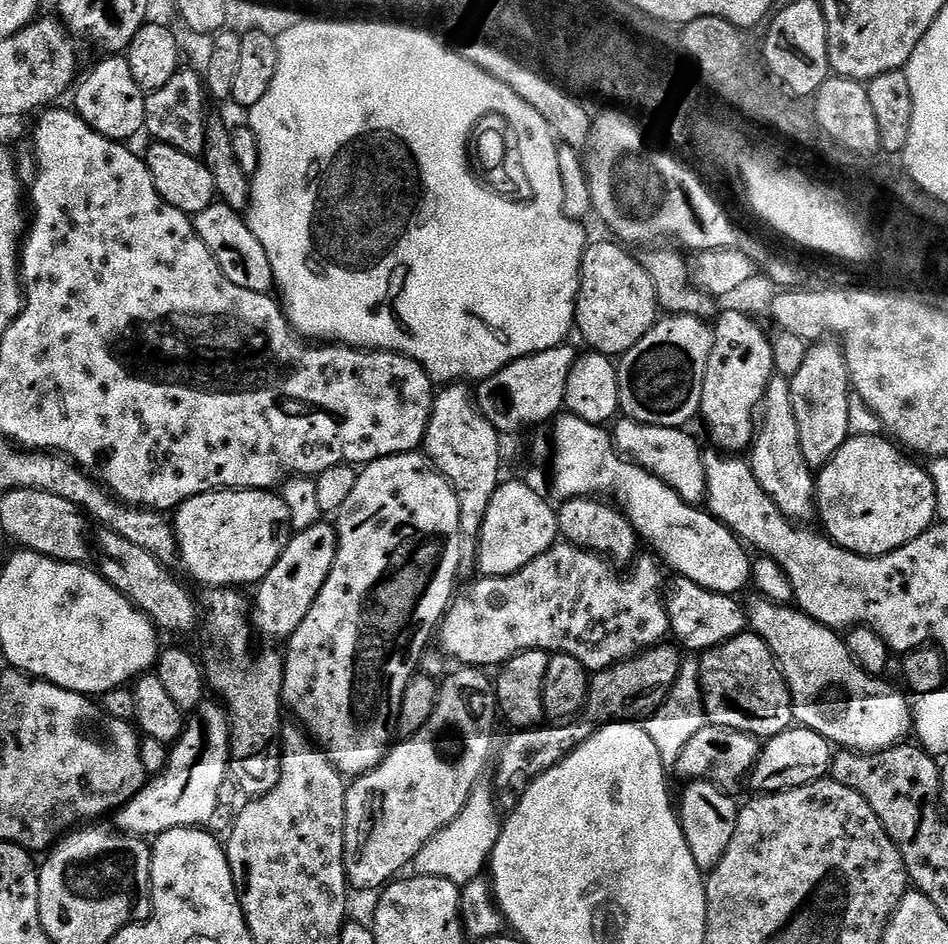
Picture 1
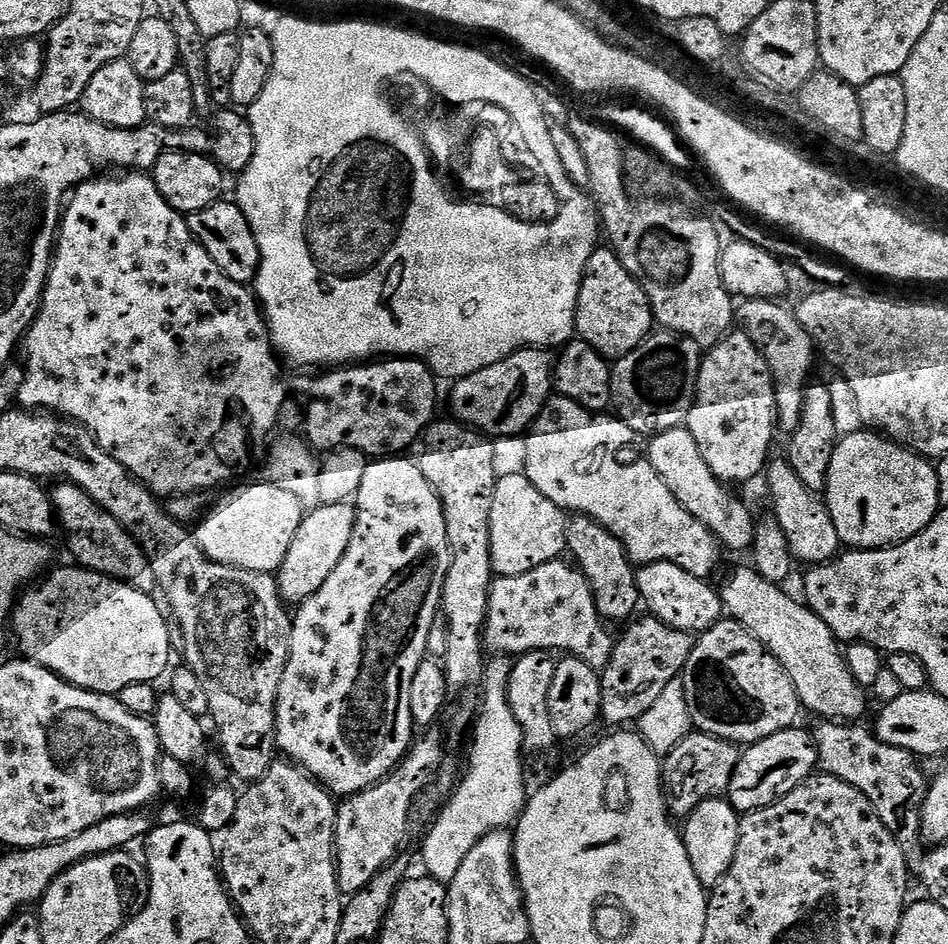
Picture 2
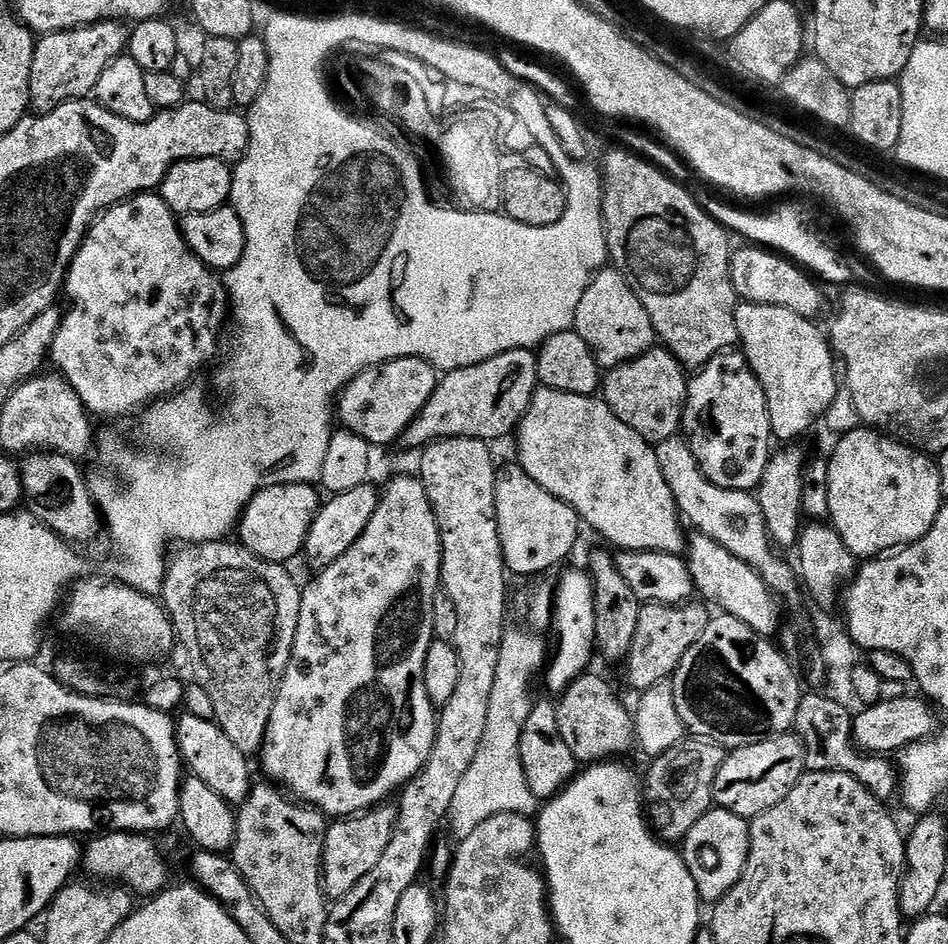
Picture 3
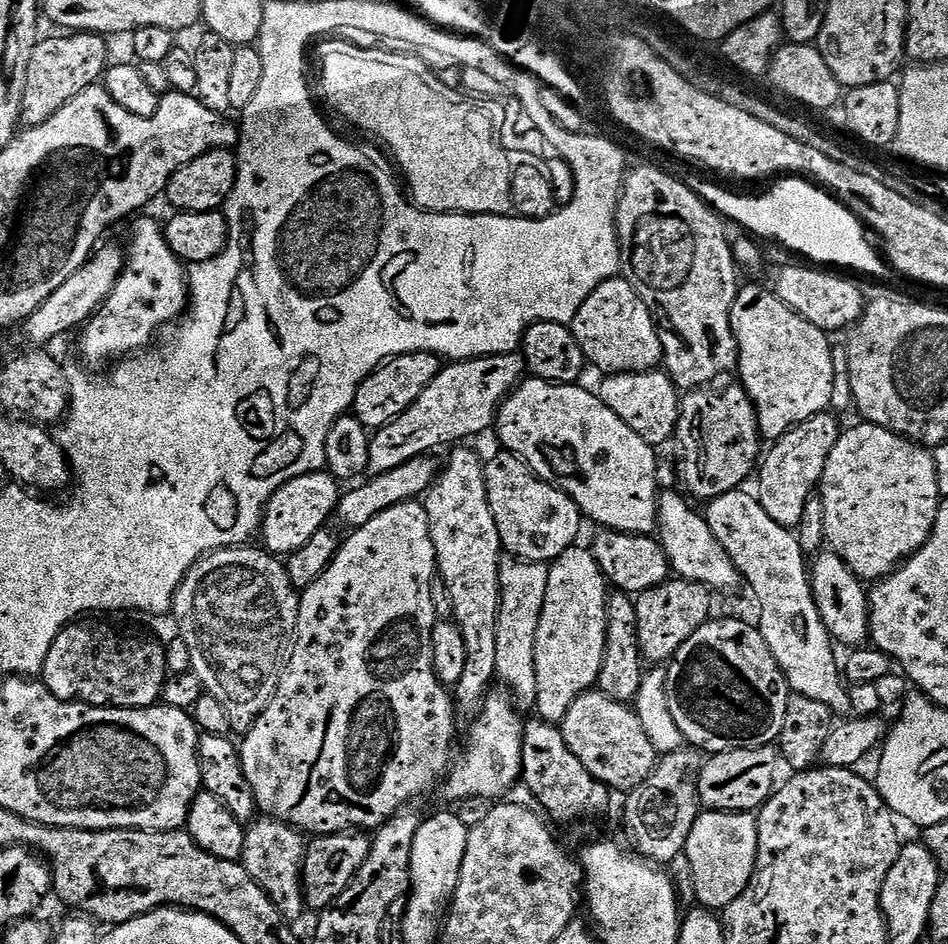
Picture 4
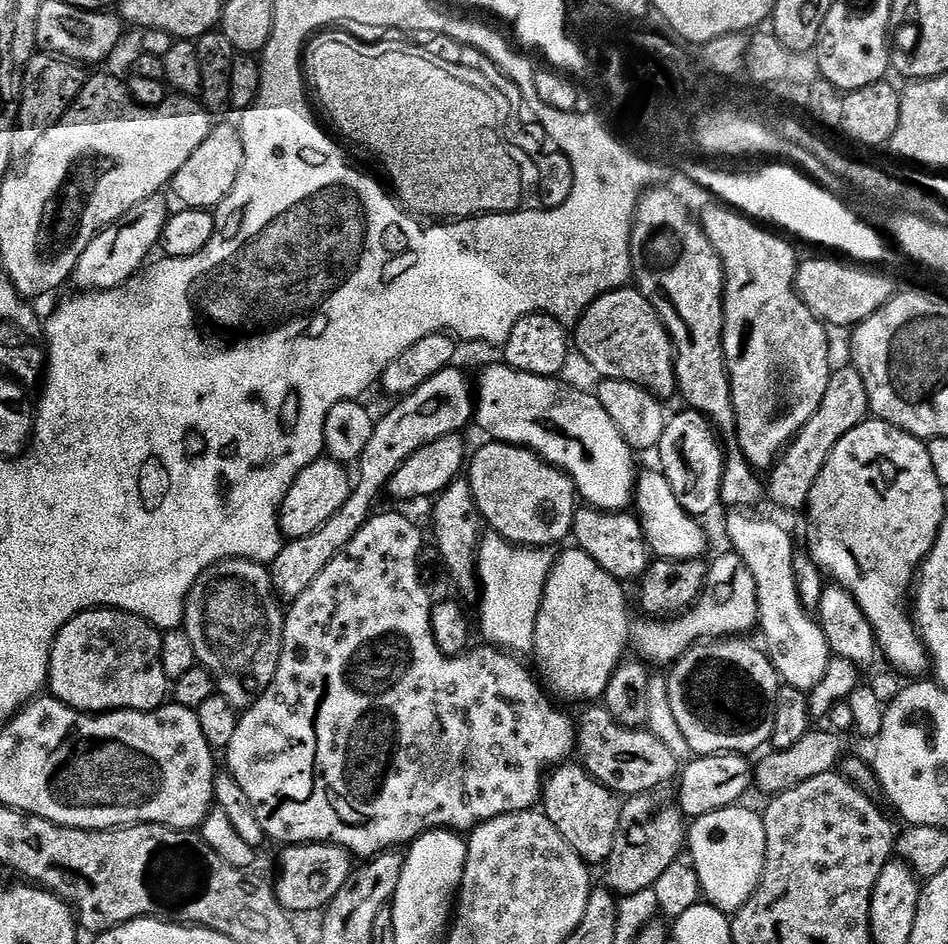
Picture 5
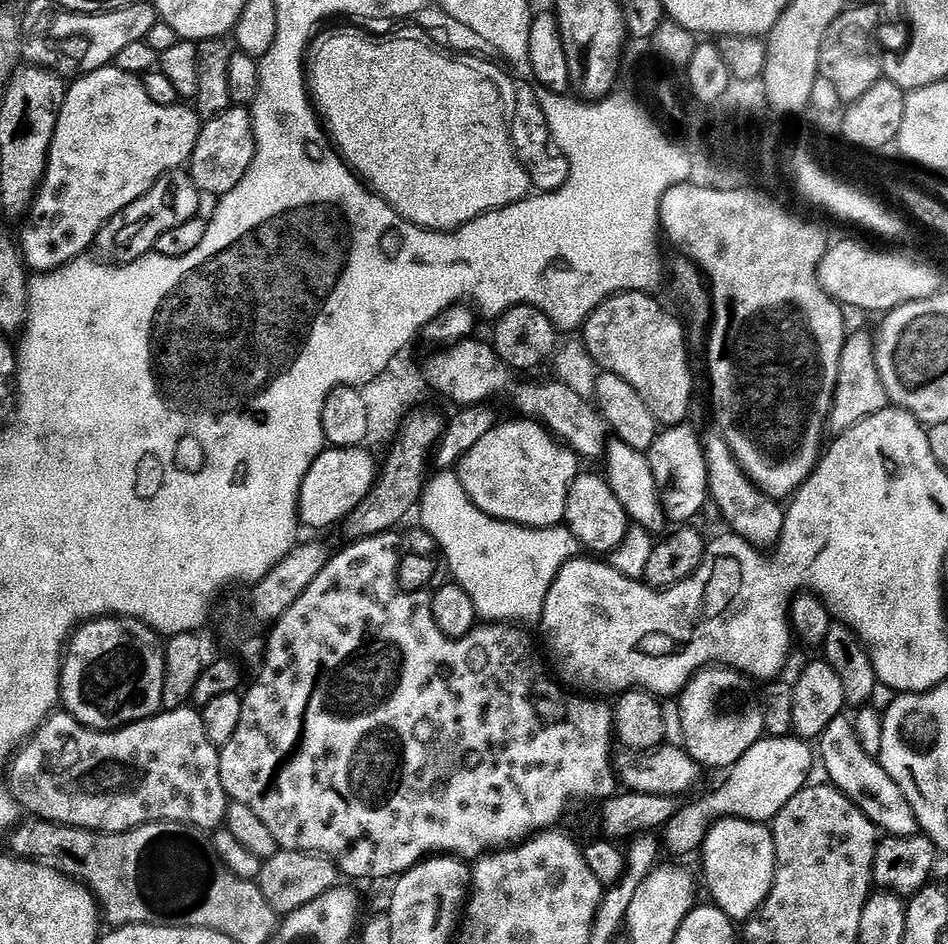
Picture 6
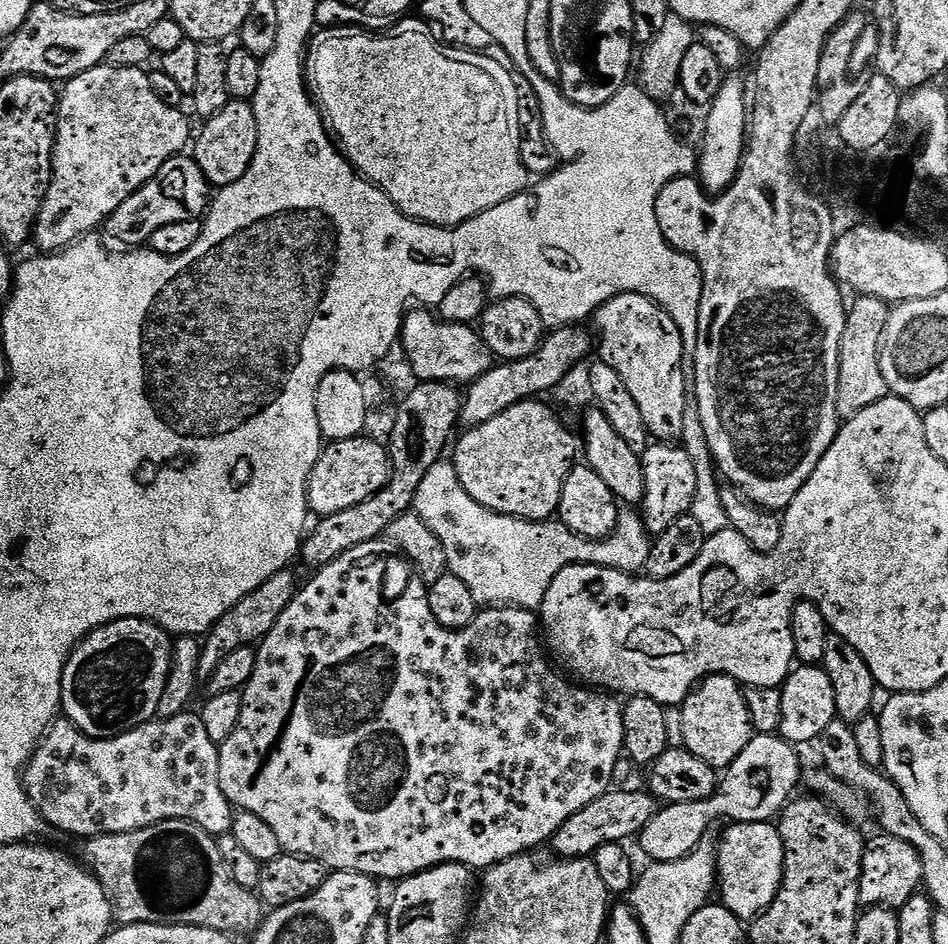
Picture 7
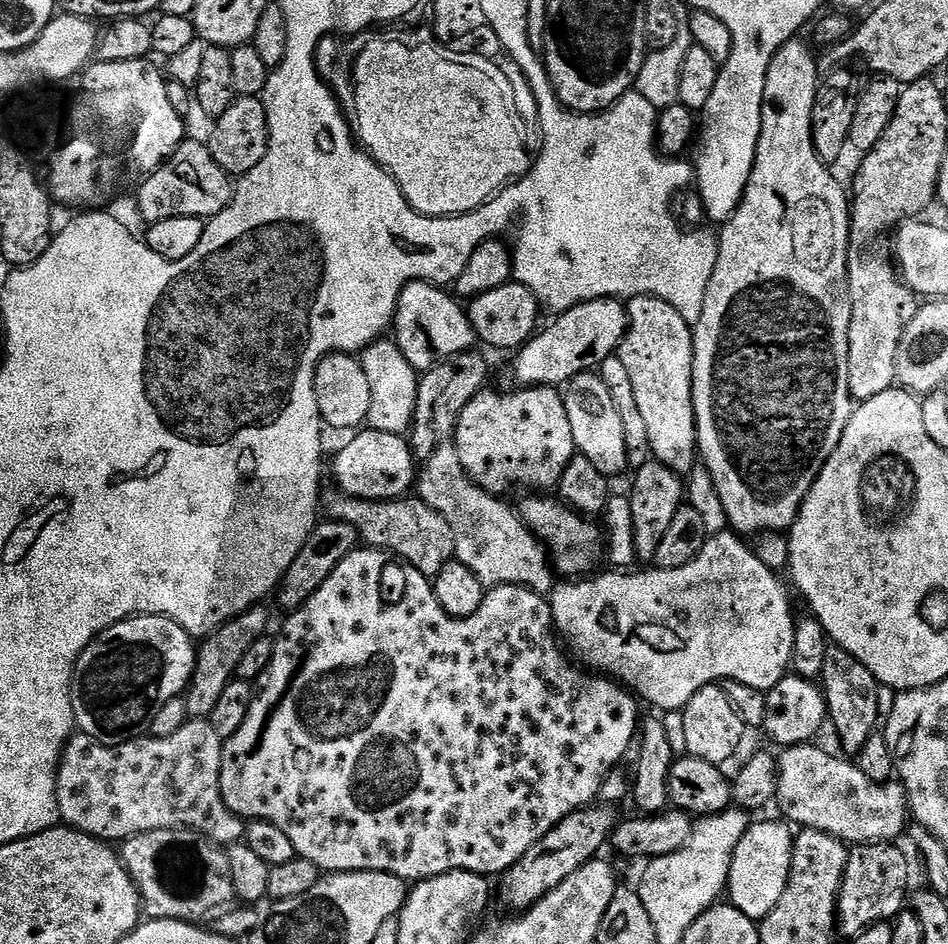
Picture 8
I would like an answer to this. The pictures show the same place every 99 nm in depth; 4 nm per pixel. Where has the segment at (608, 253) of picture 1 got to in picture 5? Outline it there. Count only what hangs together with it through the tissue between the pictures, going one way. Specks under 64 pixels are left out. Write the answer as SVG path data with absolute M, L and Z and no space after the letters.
M635 287L616 288L599 296L574 325L574 348L606 380L625 380L661 398L675 397L676 350L654 306Z

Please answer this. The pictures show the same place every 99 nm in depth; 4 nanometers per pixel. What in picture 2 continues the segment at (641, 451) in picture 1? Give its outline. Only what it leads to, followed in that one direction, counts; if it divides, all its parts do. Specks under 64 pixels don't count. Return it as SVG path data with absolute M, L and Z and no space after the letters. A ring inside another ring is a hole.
M686 426L671 428L651 437L646 444L648 461L658 470L662 482L678 498L678 502L687 512L694 514L698 522L709 528L725 549L733 548L736 552L747 553L756 537L757 517L729 490L724 481L718 479L706 466L694 434ZM728 491L728 492L727 492Z

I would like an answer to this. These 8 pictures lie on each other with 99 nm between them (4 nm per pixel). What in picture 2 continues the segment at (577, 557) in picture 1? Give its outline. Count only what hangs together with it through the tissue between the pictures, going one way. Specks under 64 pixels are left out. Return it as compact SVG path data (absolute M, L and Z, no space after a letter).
M567 559L551 560L526 574L496 576L488 595L488 618L484 623L484 643L493 653L509 658L522 656L526 652L555 650L560 654L571 654L586 661L590 667L602 670L612 658L614 637L606 621L598 614L592 586L575 563Z

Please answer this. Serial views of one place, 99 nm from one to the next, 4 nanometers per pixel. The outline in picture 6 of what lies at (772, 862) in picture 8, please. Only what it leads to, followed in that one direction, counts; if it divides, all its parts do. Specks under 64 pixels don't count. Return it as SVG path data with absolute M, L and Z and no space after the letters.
M729 818L718 820L704 836L704 880L708 883L711 903L721 908L733 922L747 922L764 905L776 877L776 851L772 829L767 823L755 824L753 820Z

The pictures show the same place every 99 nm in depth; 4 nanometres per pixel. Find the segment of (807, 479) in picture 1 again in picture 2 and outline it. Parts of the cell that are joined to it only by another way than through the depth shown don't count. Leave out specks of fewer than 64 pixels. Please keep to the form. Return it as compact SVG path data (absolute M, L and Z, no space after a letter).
M773 459L767 465L768 492L772 495L775 515L786 534L786 542L790 542L793 557L804 566L826 564L841 555L842 545L838 538L838 529L834 526L834 518L830 518L827 503L817 493L803 484L802 478L794 472L787 459Z

